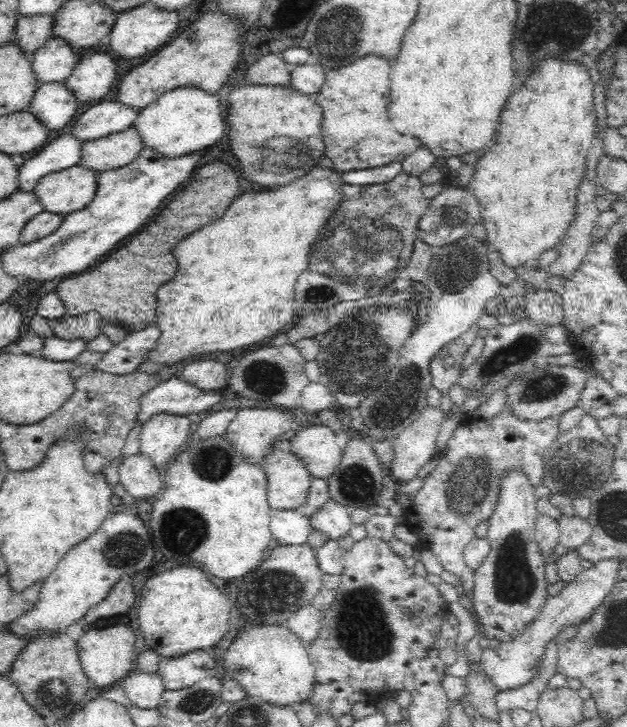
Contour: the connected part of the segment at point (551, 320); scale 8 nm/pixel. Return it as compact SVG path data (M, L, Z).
M549 286L545 289L532 288L532 291L527 291L523 298L523 309L528 319L546 325L557 325L562 322L561 295Z

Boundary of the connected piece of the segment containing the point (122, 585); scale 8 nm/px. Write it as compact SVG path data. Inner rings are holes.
M122 580L118 582L117 586L107 595L107 598L91 606L84 615L84 622L86 624L94 624L96 620L100 618L110 618L110 616L116 616L116 614L124 614L130 610L130 606L135 604L136 596L132 592L132 586L130 586L132 580Z

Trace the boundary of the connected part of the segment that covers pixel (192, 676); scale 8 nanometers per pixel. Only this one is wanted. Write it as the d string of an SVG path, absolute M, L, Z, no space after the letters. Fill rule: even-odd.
M204 649L193 650L176 658L163 657L158 667L165 691L178 691L199 680L216 677L216 659Z

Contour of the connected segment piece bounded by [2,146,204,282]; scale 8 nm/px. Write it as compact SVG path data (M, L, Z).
M145 146L134 162L99 173L94 200L80 210L64 215L64 223L58 230L36 242L18 244L8 249L2 256L4 271L23 280L55 282L61 276L71 276L74 272L96 266L126 236L138 232L153 218L162 202L192 178L202 158L202 150L171 158L156 148Z

